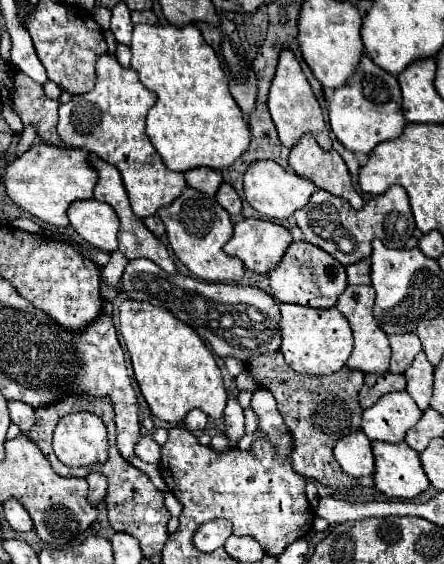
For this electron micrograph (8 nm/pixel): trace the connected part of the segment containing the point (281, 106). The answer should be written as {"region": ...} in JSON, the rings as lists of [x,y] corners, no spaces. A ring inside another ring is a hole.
{"region":[[[282,50],[282,54],[280,54],[276,76],[274,76],[272,86],[270,86],[268,110],[270,110],[274,126],[278,130],[278,138],[280,138],[280,142],[284,146],[292,148],[300,140],[302,134],[310,132],[324,150],[332,150],[332,140],[330,140],[330,134],[328,134],[326,122],[324,122],[322,108],[320,108],[320,104],[318,104],[318,100],[316,100],[316,96],[312,92],[312,86],[310,86],[308,78],[304,76],[302,66],[296,60],[292,50]]]}

